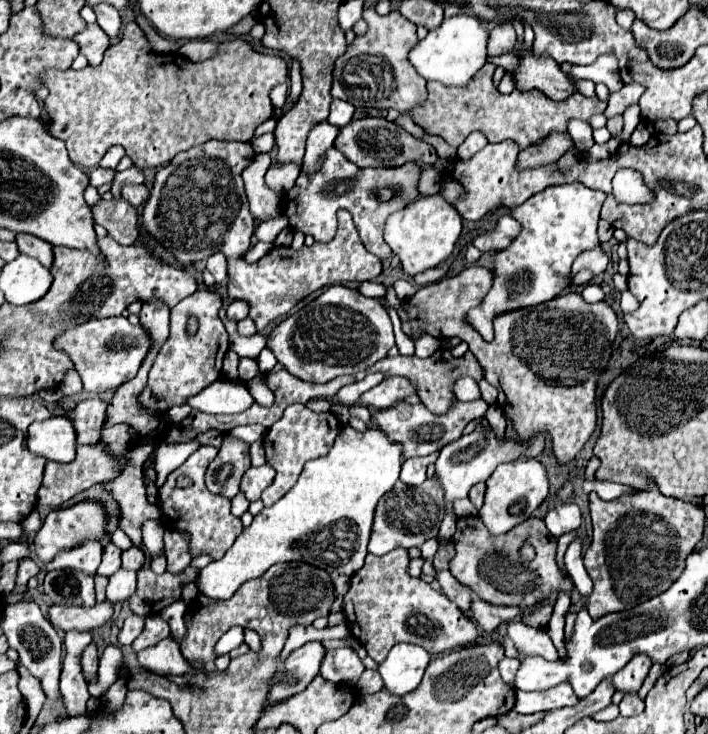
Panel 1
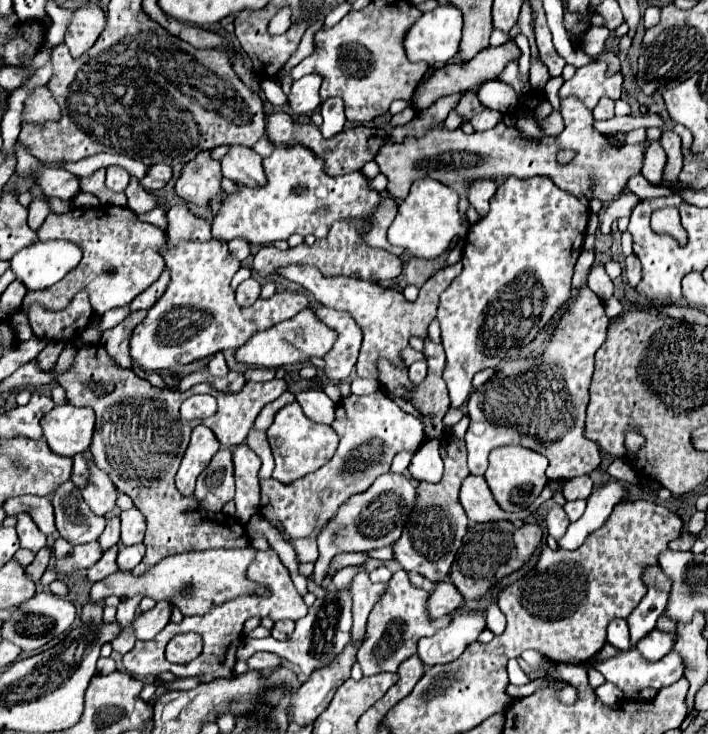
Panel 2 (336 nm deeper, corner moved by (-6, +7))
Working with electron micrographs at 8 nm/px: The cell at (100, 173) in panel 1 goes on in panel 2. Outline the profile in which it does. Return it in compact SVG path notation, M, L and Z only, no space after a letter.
M43 167L37 179L47 197L73 199L81 191L79 177L63 167Z

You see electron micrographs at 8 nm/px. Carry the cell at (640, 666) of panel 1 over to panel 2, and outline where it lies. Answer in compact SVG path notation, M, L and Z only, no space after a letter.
M653 629L649 635L645 635L639 643L637 643L637 651L647 659L647 661L659 661L661 657L665 657L675 643L675 635L671 633L663 633L659 629Z

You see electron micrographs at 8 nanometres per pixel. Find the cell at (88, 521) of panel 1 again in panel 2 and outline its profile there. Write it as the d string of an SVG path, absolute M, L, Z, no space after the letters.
M37 495L9 497L3 503L3 509L5 509L7 515L15 515L19 511L27 511L45 535L51 535L55 531L53 505L51 505L51 501L47 497L37 497Z

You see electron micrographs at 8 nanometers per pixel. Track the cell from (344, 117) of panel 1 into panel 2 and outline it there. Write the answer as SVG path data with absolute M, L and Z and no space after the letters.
M331 97L331 99L323 101L321 115L323 115L323 125L321 125L323 137L331 137L331 135L337 135L339 131L343 131L345 123L347 123L343 99Z

